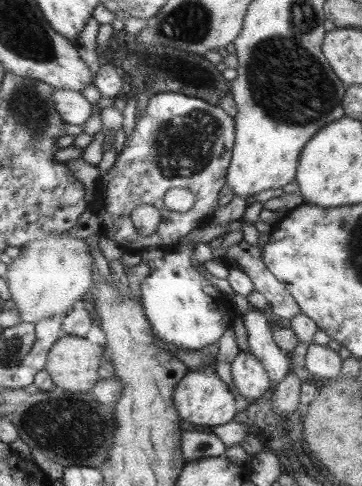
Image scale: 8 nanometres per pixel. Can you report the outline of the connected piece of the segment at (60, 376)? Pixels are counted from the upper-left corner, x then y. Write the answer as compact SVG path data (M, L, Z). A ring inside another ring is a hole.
M63 334L47 351L44 369L47 370L53 386L71 392L87 392L99 379L97 369L102 360L101 348L93 346L85 338Z

